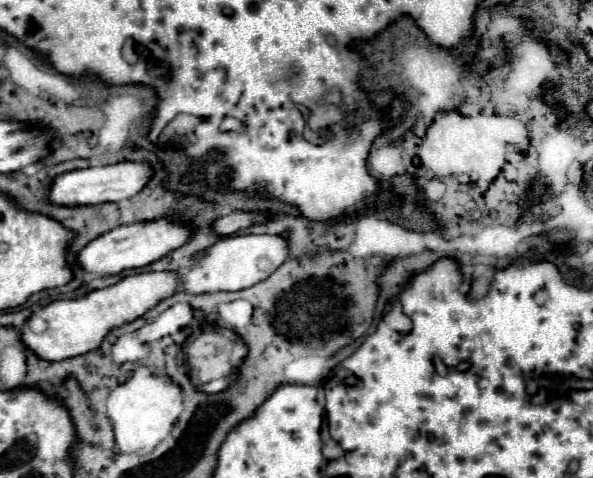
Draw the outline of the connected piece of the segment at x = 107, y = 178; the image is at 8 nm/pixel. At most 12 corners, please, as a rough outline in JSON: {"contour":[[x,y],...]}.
{"contour":[[148,161],[62,173],[58,205],[120,203],[154,177]]}

